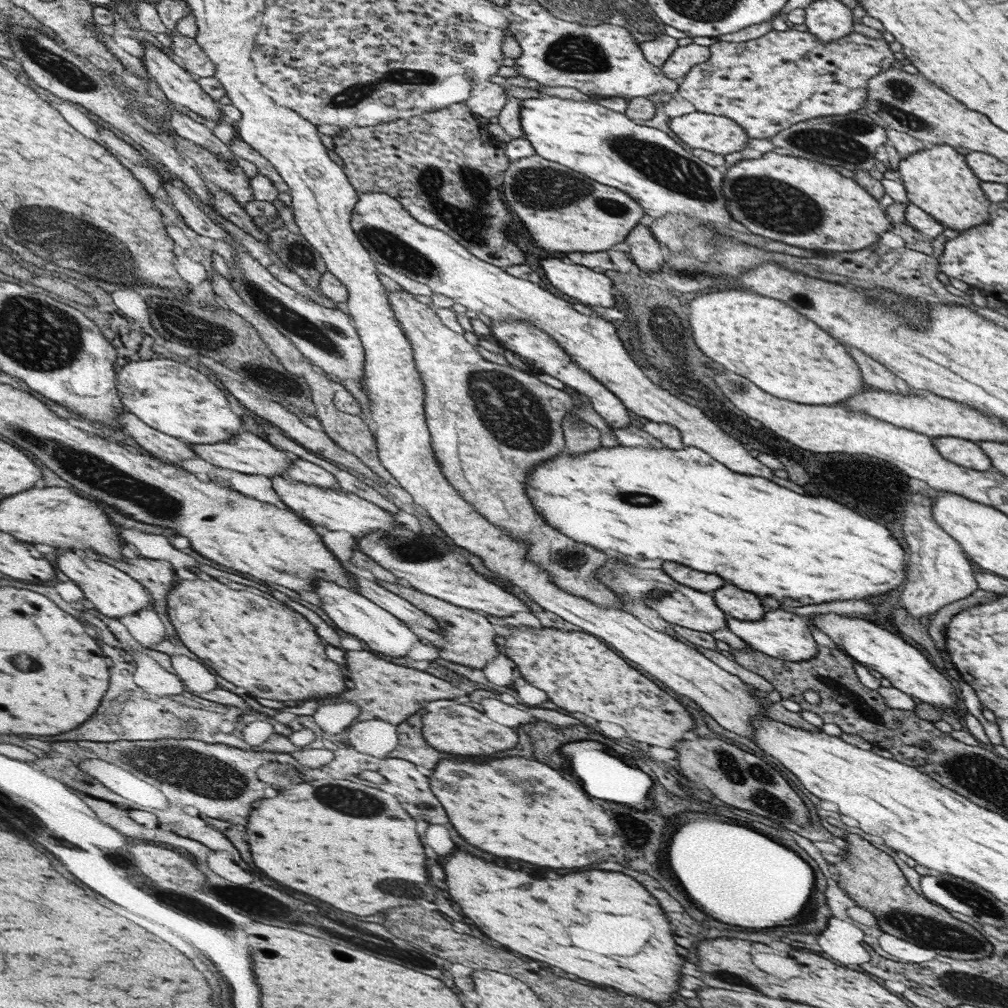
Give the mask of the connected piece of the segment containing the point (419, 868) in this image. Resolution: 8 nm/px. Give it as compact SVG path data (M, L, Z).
M368 781L363 784L364 792L376 794L382 804L382 810L376 816L348 816L324 806L316 798L306 800L306 782L296 788L282 790L276 798L264 798L260 806L250 812L246 824L254 864L272 880L358 916L372 916L396 906L428 904L430 882L426 878L426 854L414 820L400 808L394 794L384 792L377 786L371 787Z

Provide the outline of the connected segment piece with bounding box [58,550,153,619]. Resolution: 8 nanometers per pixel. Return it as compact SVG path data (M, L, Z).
M70 550L60 551L62 556L58 556L58 568L74 581L84 593L84 596L92 602L95 610L110 617L122 618L129 614L136 614L143 608L152 607L153 599L150 598L149 591L137 579L128 576L124 571L118 570L118 567L101 560L93 560L81 554Z

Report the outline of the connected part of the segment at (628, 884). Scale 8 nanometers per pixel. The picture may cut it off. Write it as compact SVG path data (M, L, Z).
M456 850L444 862L446 884L450 898L460 906L460 912L470 918L480 932L500 942L508 950L524 954L532 960L542 960L578 978L618 988L626 994L650 1002L668 1002L678 990L682 956L676 952L676 942L668 920L662 914L658 900L634 878L620 872L586 870L558 876L554 880L530 876L522 870L510 870Z

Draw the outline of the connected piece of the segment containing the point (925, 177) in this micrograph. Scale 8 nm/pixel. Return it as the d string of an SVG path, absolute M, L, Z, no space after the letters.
M934 144L899 162L899 172L910 203L920 207L945 228L959 233L986 224L991 219L991 200L981 189L981 180L970 170L965 155L953 146Z

